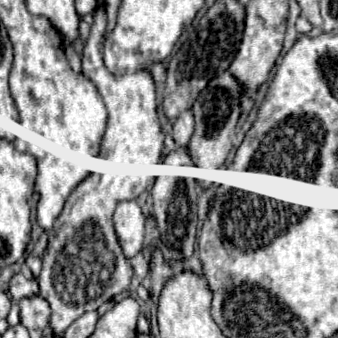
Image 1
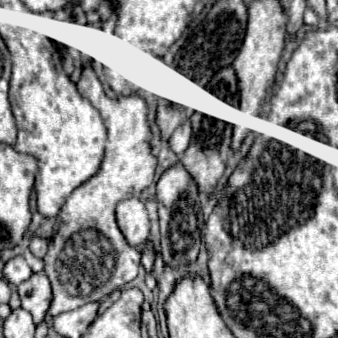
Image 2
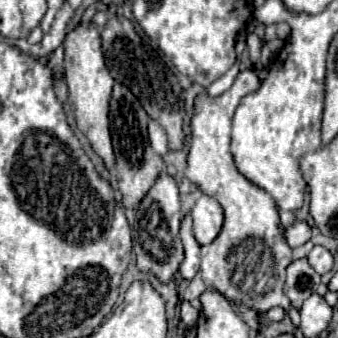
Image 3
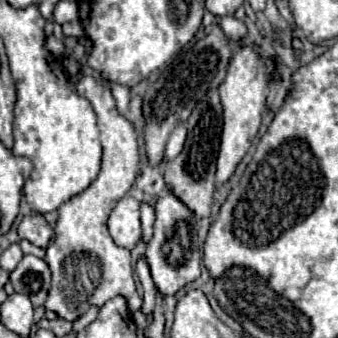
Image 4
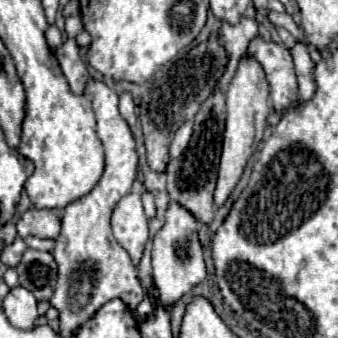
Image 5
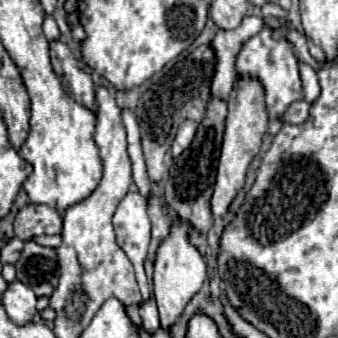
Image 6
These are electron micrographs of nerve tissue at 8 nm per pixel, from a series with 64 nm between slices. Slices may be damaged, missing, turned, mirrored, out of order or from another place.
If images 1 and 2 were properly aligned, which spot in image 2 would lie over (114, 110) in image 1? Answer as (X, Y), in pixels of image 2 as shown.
(111, 124)

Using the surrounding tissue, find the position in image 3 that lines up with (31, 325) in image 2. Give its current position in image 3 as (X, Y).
(303, 315)

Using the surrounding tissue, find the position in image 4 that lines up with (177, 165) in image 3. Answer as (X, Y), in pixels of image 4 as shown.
(156, 167)

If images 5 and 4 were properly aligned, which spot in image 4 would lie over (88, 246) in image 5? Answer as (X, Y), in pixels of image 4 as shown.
(84, 248)

